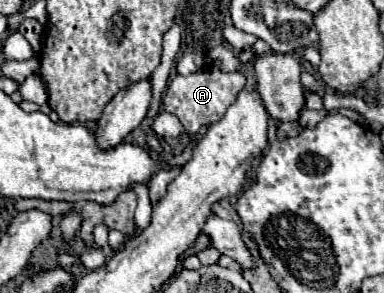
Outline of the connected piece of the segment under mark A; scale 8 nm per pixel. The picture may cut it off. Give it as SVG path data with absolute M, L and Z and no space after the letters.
M210 67L208 71L198 71L194 75L176 75L172 83L166 89L166 95L162 99L162 105L166 111L174 113L182 125L186 127L186 133L194 137L194 133L202 125L212 125L222 119L226 109L236 101L236 95L244 89L246 79L242 73L224 73L220 69Z

